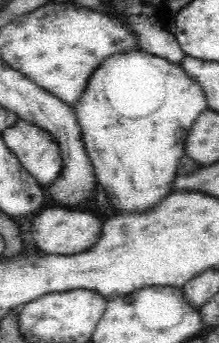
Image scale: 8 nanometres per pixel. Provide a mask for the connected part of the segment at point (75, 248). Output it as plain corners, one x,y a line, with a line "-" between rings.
47,205
31,219
31,233
35,245
45,253
83,253
89,249
89,245
97,243
97,237
101,237
101,221
89,213
81,213
79,209
73,211
57,205

